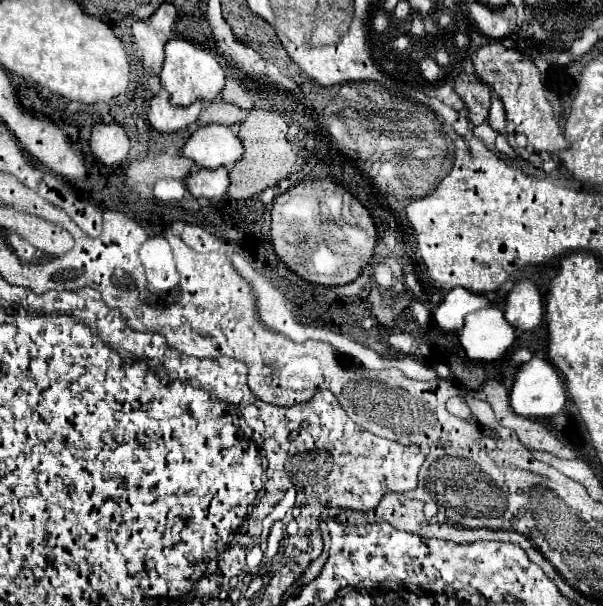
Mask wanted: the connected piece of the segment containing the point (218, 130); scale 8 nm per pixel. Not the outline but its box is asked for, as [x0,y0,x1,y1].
[182,125,244,169]

